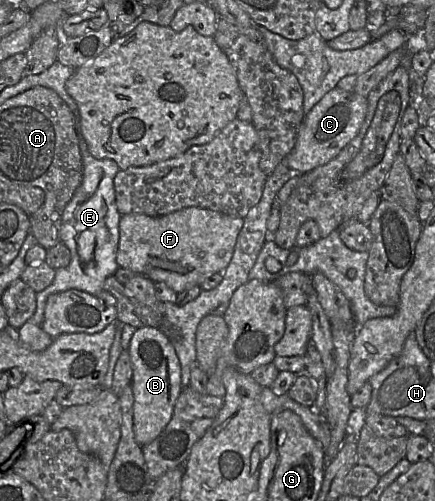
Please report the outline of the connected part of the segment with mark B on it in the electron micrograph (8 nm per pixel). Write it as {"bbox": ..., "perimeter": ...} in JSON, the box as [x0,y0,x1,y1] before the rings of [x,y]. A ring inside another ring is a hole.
{"bbox":[129,326,183,447],"perimeter":[[[150,326],[137,328],[130,341],[129,354],[133,369],[133,429],[136,442],[143,447],[152,442],[172,418],[174,405],[183,388],[180,362],[166,334]]]}

